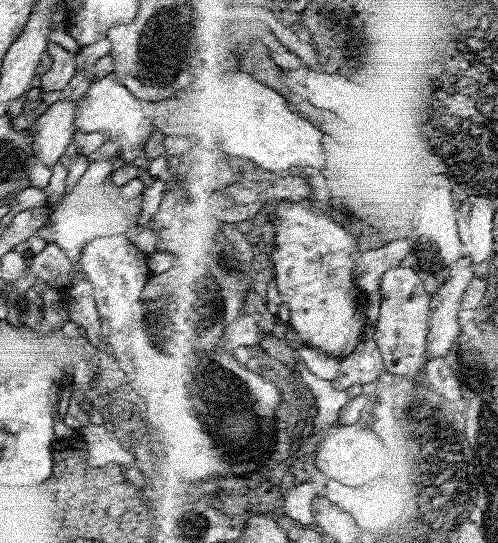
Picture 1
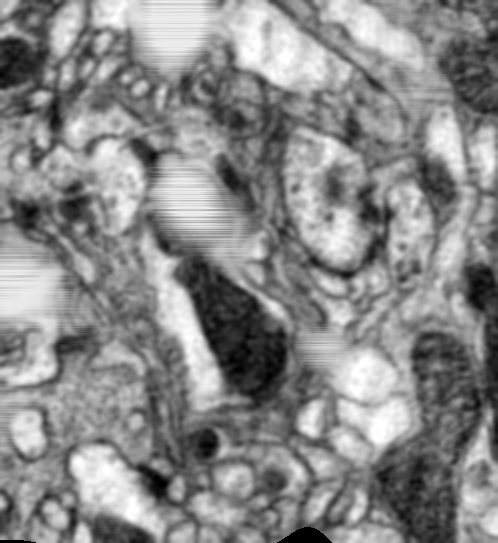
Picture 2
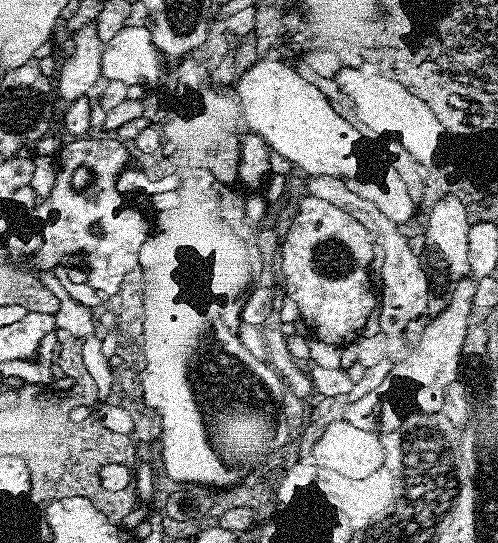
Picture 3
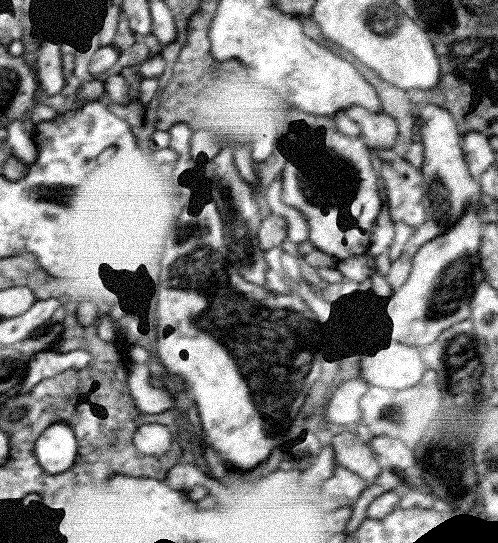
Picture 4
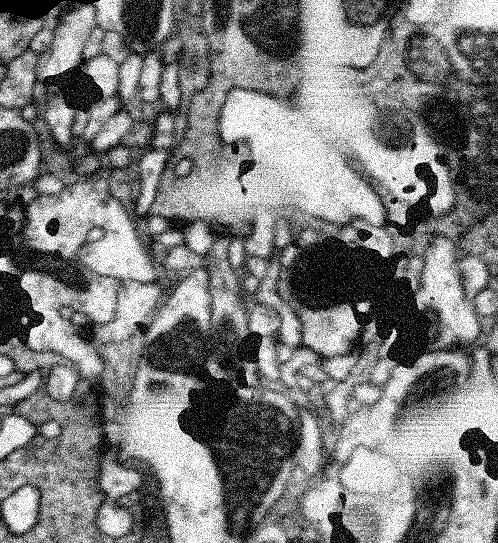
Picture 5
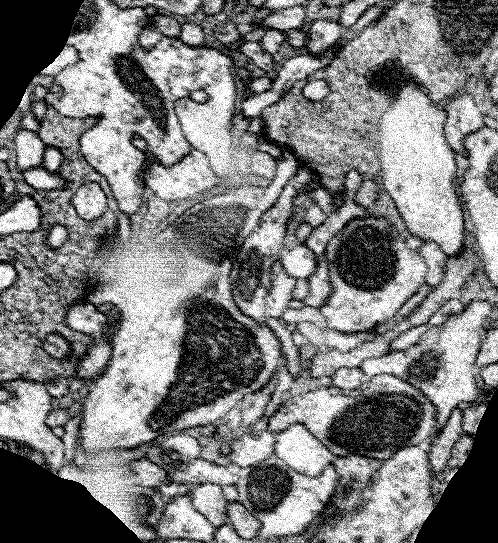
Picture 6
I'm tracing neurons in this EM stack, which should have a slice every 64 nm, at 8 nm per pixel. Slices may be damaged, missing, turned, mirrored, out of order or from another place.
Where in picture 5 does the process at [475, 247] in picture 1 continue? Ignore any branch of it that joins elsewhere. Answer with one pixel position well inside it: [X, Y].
[474, 272]

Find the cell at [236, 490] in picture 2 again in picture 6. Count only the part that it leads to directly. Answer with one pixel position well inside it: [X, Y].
[144, 473]

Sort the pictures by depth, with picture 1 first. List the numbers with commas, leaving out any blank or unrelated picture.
1, 2, 3, 4, 5, 6

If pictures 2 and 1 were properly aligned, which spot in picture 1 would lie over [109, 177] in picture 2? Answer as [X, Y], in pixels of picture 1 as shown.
[102, 277]

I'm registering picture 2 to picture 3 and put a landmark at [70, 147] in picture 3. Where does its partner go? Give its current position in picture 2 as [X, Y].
[65, 97]

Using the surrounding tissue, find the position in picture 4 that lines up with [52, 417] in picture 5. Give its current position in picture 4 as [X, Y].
[78, 347]

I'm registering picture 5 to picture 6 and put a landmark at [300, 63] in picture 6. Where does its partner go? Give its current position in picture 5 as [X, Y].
[156, 153]

